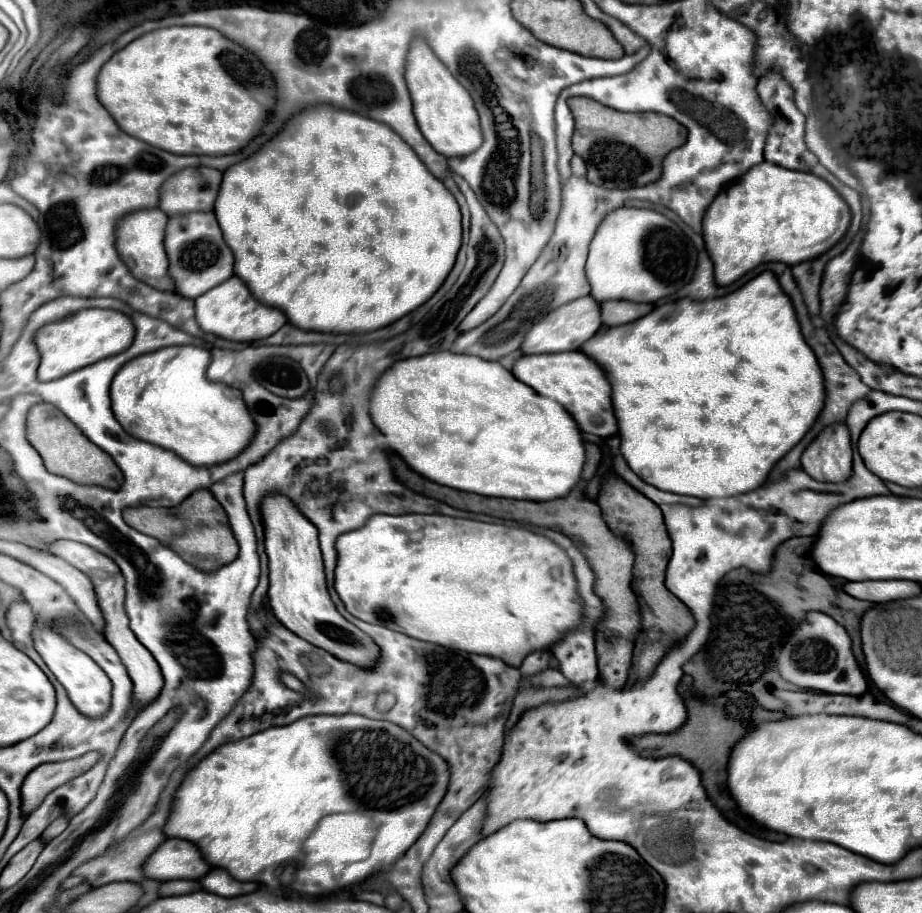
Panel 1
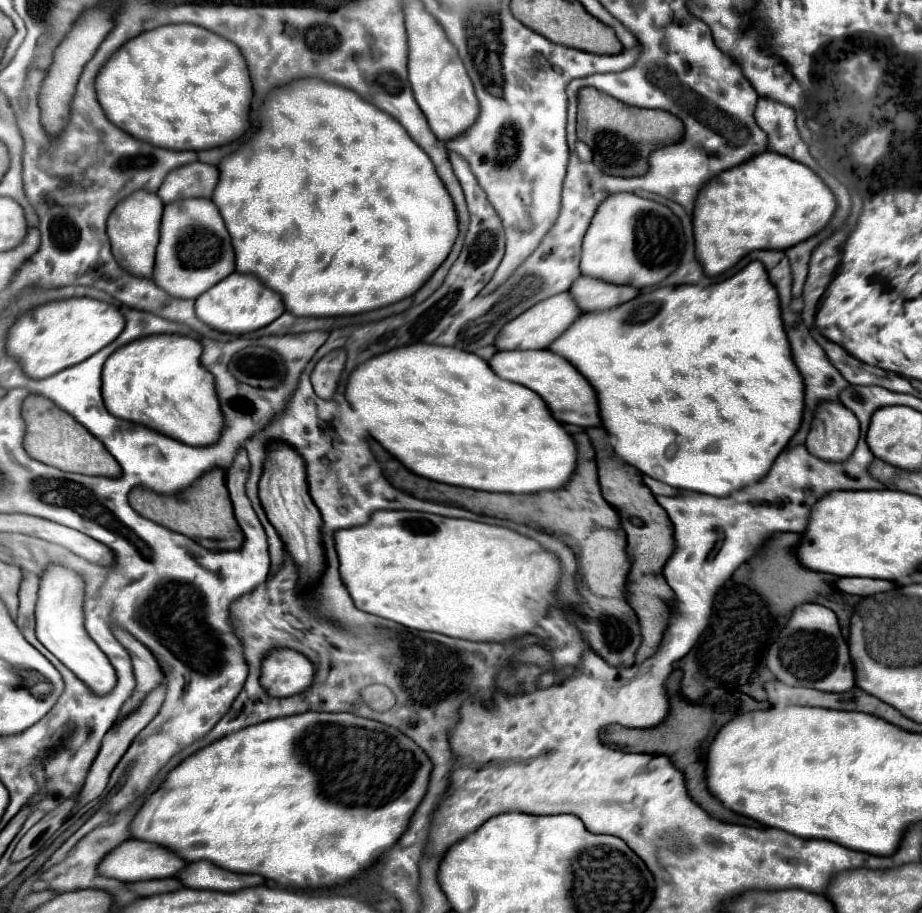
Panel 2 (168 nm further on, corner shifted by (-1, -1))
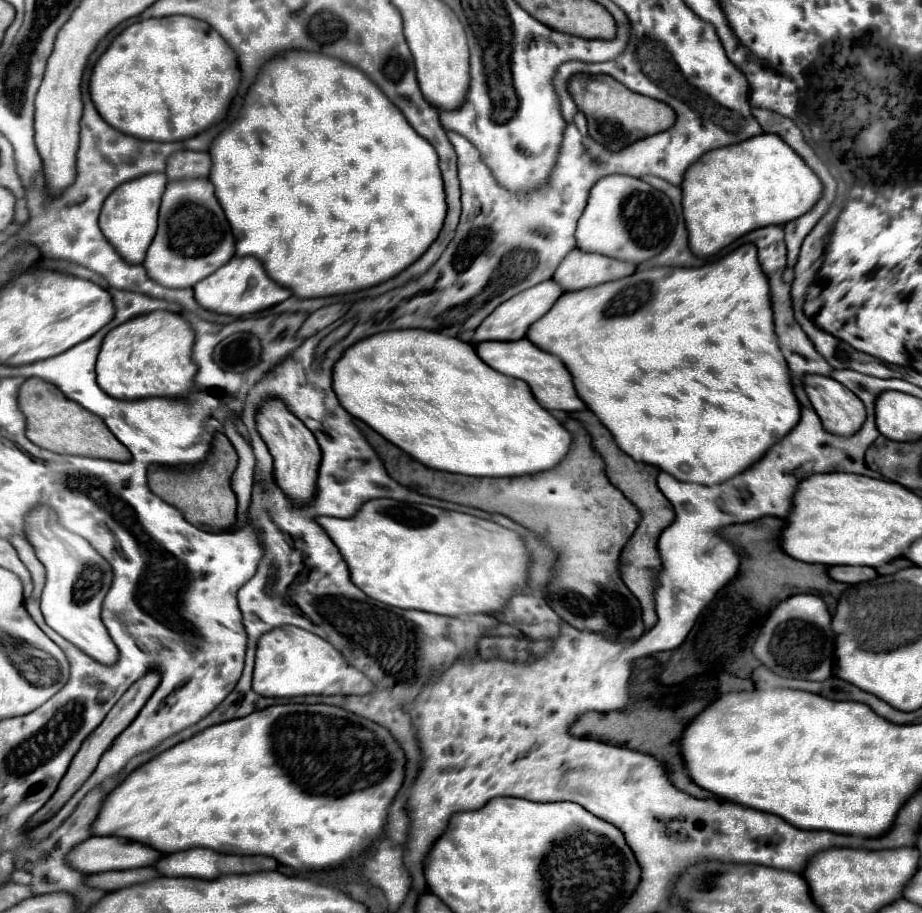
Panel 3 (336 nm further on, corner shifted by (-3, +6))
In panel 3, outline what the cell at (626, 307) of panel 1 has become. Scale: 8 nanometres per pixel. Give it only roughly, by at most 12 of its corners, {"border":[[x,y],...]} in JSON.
{"border":[[570,251],[554,273],[580,291],[634,273],[634,263]]}

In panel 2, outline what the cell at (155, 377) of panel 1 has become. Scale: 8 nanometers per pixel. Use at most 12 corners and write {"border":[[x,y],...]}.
{"border":[[152,334],[102,368],[110,414],[190,446],[224,428],[202,344]]}

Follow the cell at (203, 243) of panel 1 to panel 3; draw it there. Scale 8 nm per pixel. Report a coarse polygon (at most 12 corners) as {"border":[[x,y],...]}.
{"border":[[208,179],[168,183],[144,267],[188,289],[234,257]]}

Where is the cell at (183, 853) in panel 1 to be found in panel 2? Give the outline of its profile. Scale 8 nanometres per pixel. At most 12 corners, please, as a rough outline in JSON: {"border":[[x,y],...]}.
{"border":[[126,840],[98,870],[138,882],[176,876],[186,866],[174,852]]}

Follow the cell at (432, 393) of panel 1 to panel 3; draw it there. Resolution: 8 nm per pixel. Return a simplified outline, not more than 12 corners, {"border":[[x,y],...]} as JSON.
{"border":[[384,331],[342,407],[422,465],[556,467],[570,433],[470,343]]}

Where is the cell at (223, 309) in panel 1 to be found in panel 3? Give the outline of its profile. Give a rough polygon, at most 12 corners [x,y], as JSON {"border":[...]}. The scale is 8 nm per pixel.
{"border":[[254,257],[194,285],[208,311],[248,317],[290,297]]}

